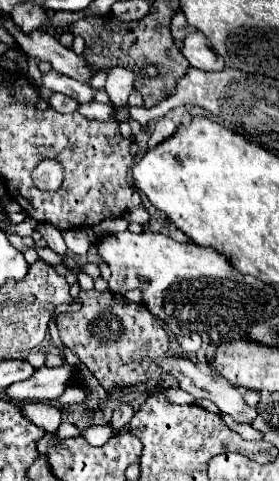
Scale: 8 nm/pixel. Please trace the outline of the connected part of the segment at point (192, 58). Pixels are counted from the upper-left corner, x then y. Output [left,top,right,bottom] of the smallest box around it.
[182,32,224,70]

